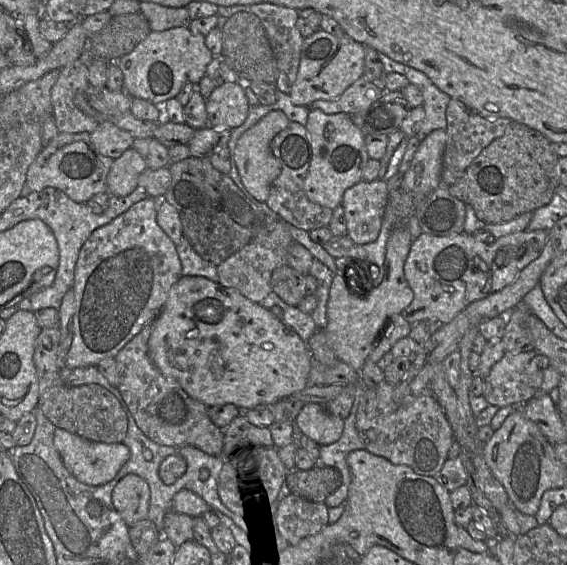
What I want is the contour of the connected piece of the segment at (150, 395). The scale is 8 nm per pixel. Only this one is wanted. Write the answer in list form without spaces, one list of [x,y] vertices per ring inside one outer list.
[[[152,324],[146,325],[115,356],[119,371],[117,389],[139,429],[159,445],[193,446],[211,456],[223,453],[223,430],[208,415],[208,407],[191,398],[173,378],[162,374],[150,360],[148,341]]]

